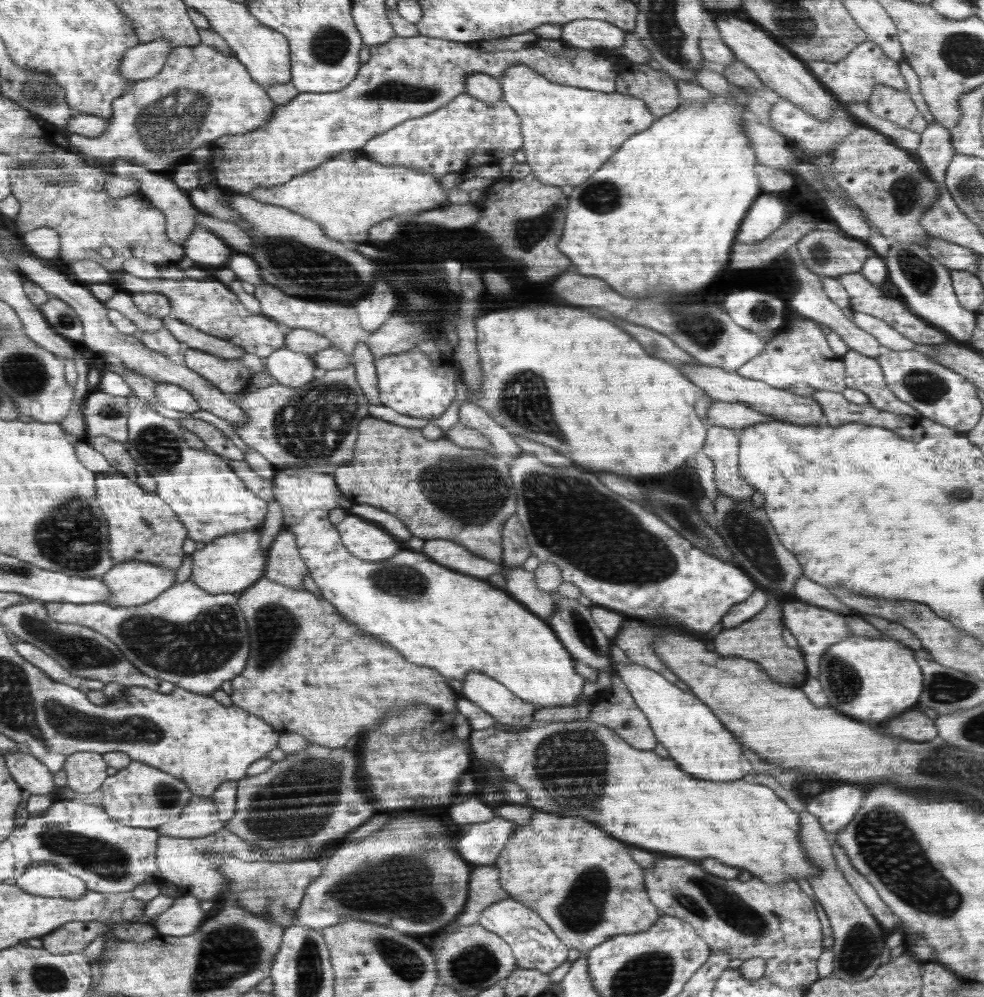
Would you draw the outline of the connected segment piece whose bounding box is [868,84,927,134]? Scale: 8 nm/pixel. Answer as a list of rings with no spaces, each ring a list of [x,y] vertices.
[[[876,84],[868,101],[870,113],[883,120],[902,126],[916,134],[922,134],[927,122],[914,105],[906,90],[896,90],[885,84]]]

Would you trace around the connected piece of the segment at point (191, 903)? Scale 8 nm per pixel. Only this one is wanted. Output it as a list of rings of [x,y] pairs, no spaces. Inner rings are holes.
[[[188,894],[176,898],[172,906],[148,924],[158,930],[159,936],[183,937],[195,933],[205,920],[200,900]]]

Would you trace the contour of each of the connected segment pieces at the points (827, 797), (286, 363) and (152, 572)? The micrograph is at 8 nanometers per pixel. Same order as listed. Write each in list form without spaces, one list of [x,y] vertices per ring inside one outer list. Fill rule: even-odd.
[[[838,784],[822,794],[814,795],[807,803],[807,811],[818,819],[825,831],[835,833],[843,829],[858,812],[862,798],[864,790],[860,786]]]
[[[284,346],[267,356],[263,363],[275,382],[292,388],[309,385],[314,380],[316,363],[306,353]]]
[[[144,561],[115,563],[101,578],[110,590],[110,597],[104,604],[117,609],[147,605],[172,589],[175,574],[172,569]]]

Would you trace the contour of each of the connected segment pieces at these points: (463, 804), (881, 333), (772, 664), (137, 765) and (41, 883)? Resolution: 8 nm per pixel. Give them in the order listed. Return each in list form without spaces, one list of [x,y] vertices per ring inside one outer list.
[[[470,795],[468,798],[460,798],[460,804],[452,804],[450,818],[454,820],[451,825],[462,827],[478,825],[491,821],[495,817],[493,807],[488,807],[477,795]]]
[[[854,313],[853,323],[866,333],[872,334],[876,340],[885,347],[895,351],[910,350],[915,348],[916,343],[901,335],[887,322],[864,313]]]
[[[770,598],[766,602],[767,606],[754,618],[732,627],[730,630],[723,629],[724,632],[720,632],[714,640],[714,650],[722,656],[736,656],[757,662],[776,682],[800,688],[809,675],[802,653],[796,648],[785,646],[784,640],[782,640],[785,628],[780,608],[782,602],[782,598]]]
[[[132,761],[130,765],[119,771],[114,770],[113,775],[103,782],[100,789],[103,792],[101,806],[112,819],[123,823],[124,826],[141,829],[158,829],[159,826],[176,822],[192,798],[191,789],[183,779],[138,761]]]
[[[35,863],[14,883],[30,894],[43,897],[77,899],[86,896],[90,888],[83,879],[68,874],[54,863]]]

